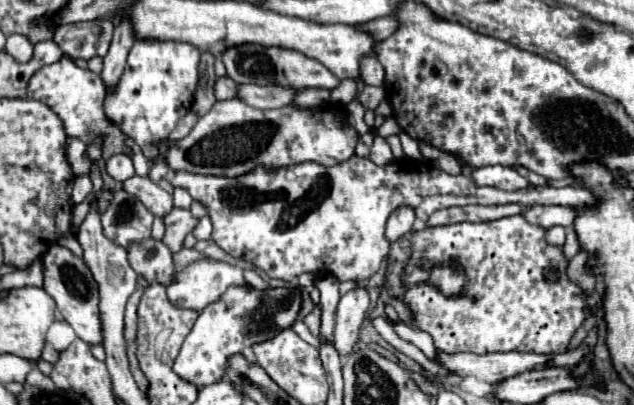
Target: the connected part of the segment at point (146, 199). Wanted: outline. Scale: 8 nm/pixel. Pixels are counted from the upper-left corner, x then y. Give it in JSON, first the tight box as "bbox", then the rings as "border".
{"bbox":[122,176,172,216],"border":[[[132,176],[122,182],[124,190],[136,198],[142,200],[142,204],[154,214],[164,216],[172,210],[172,196],[162,190],[156,182],[152,182],[148,176]]]}

